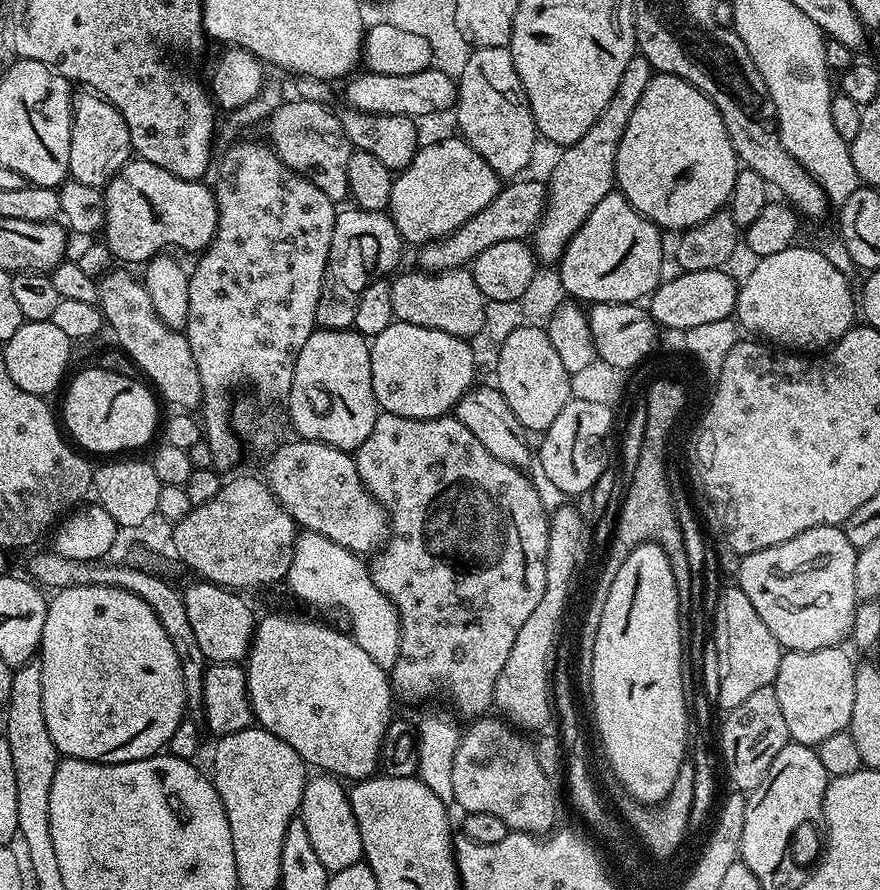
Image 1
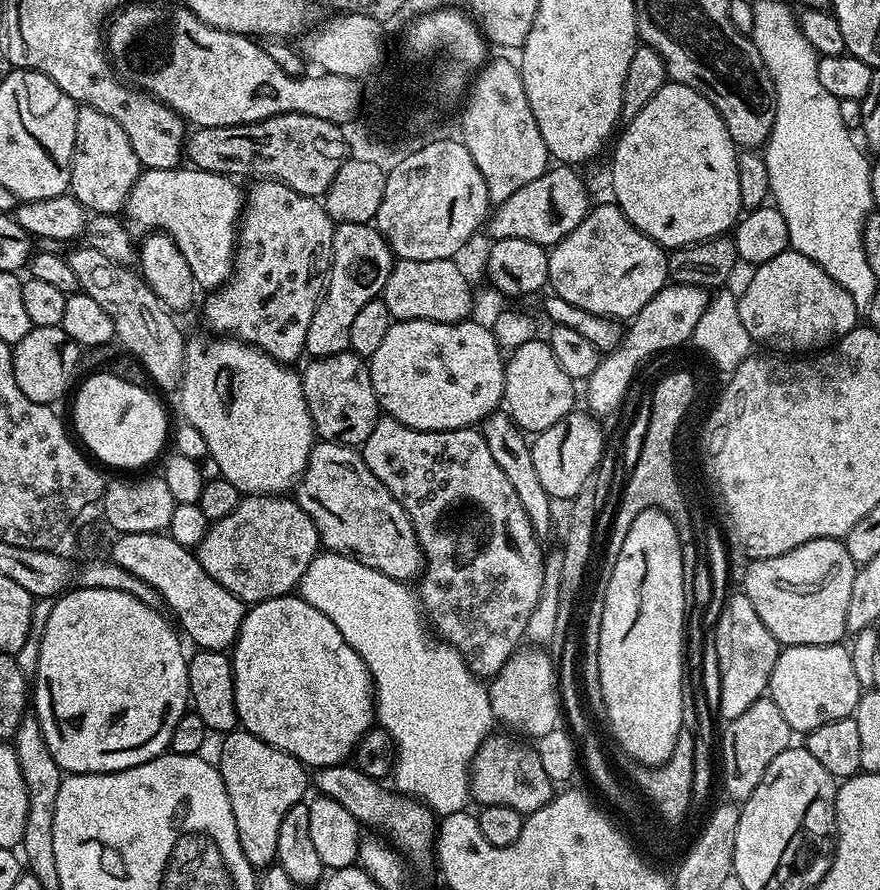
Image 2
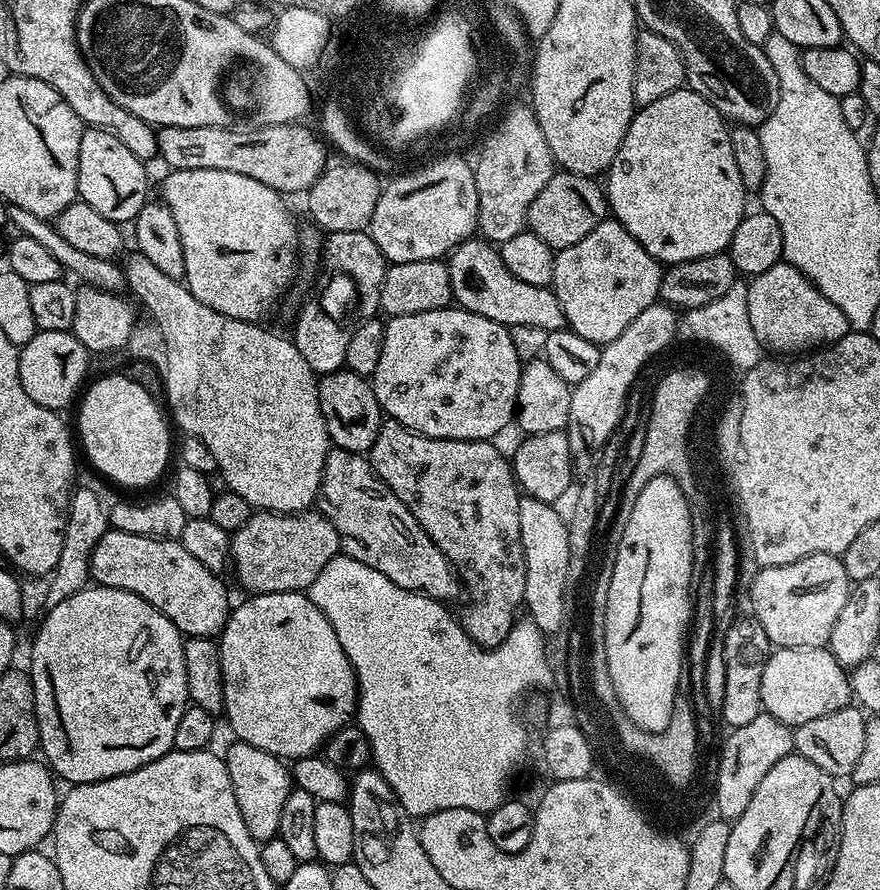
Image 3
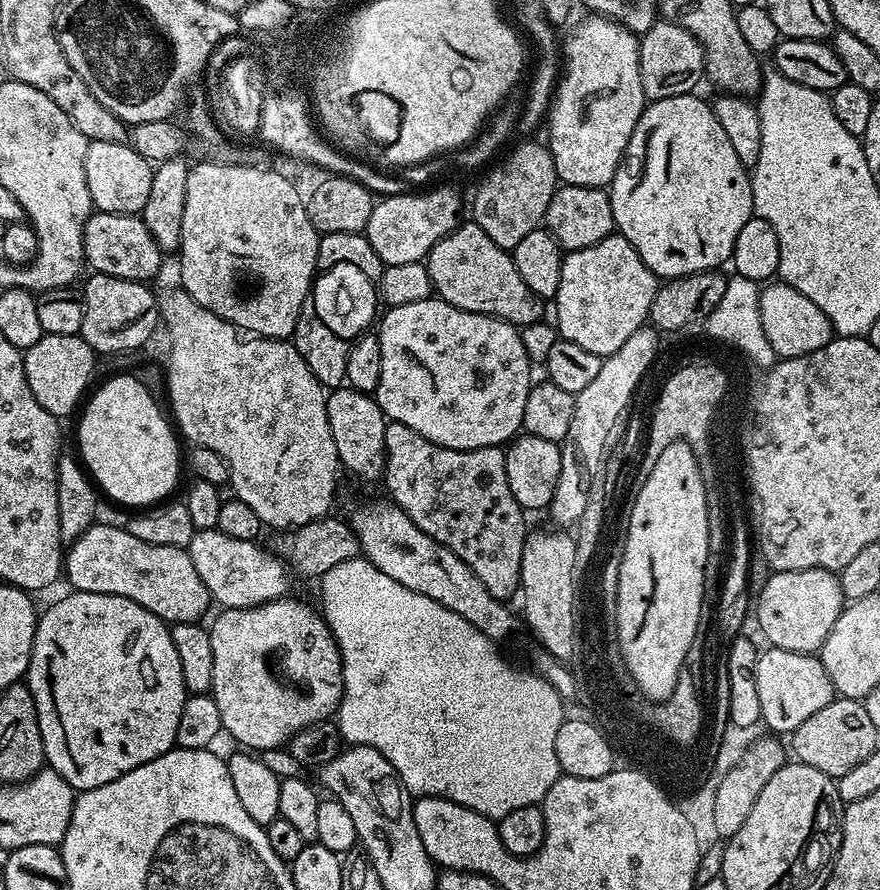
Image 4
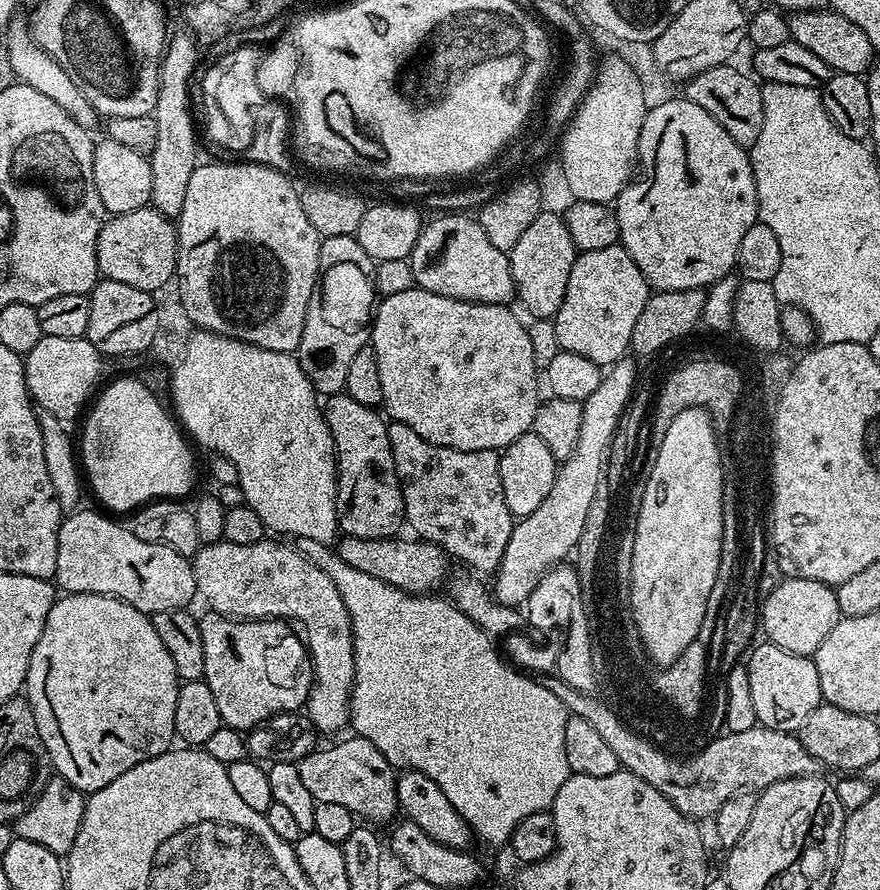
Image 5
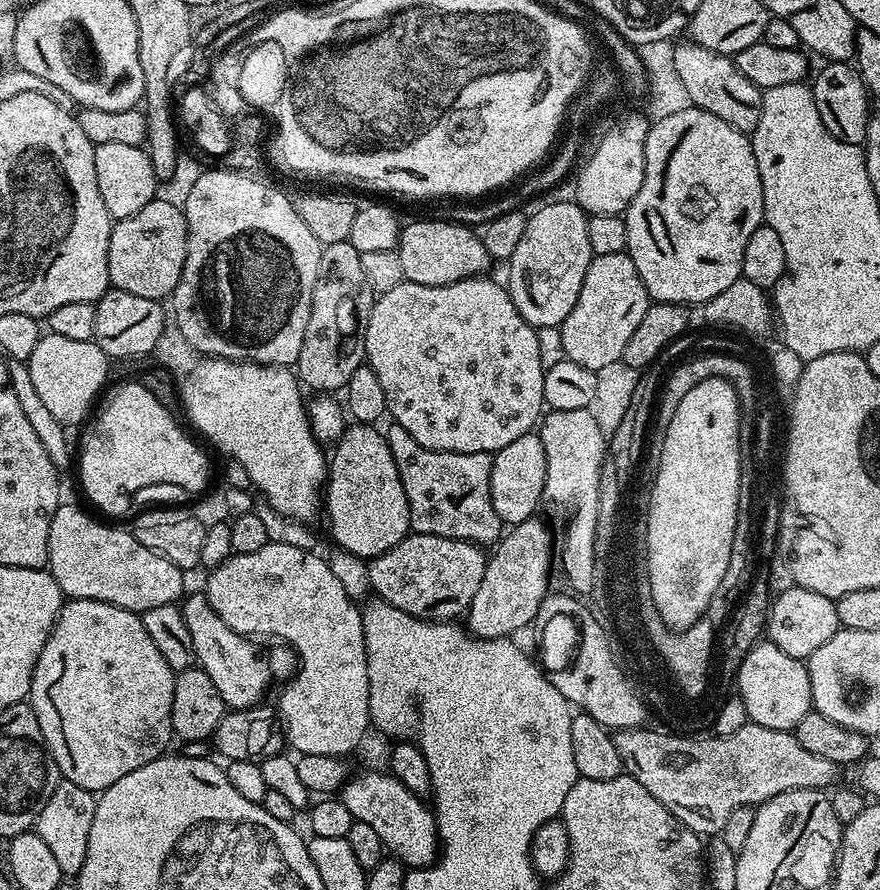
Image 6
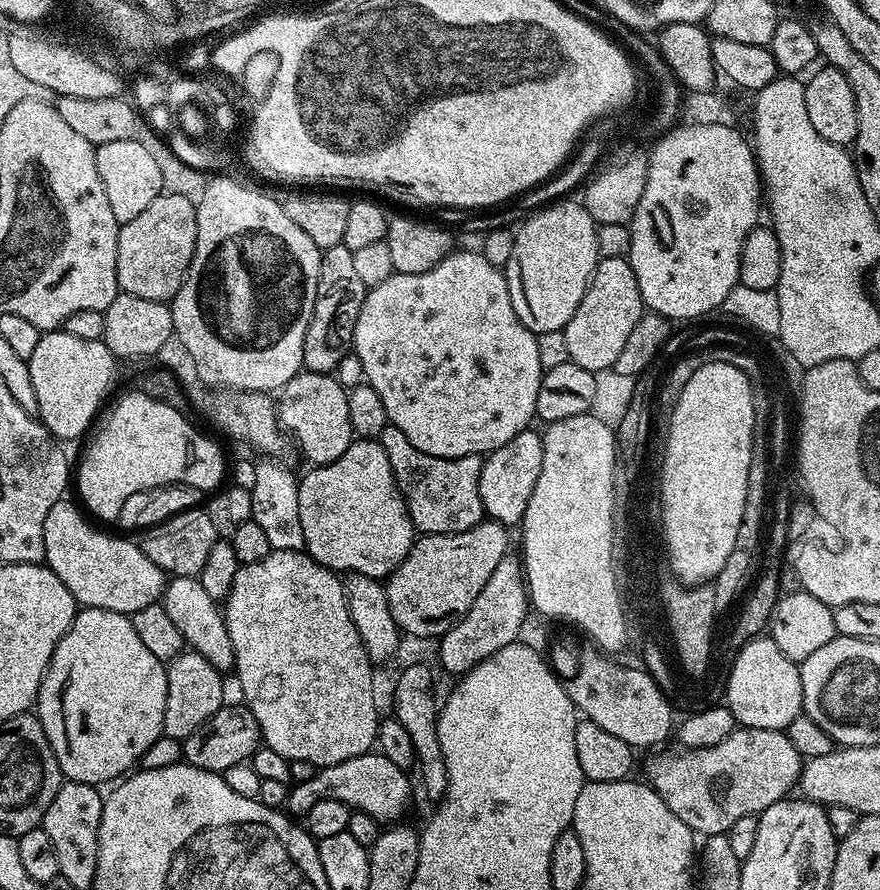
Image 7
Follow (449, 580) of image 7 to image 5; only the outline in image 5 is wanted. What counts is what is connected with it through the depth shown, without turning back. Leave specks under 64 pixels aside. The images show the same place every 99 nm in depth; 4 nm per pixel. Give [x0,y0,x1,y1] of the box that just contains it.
[338,536,448,595]

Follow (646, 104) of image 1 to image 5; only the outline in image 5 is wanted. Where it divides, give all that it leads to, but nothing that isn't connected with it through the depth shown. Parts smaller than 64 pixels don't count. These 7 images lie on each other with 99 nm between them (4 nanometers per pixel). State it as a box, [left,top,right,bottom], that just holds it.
[614,98,758,292]

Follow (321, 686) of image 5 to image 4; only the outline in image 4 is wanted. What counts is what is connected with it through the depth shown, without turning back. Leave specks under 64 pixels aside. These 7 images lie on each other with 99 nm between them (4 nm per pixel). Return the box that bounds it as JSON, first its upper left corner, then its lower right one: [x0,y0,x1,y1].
[186,527,289,609]

